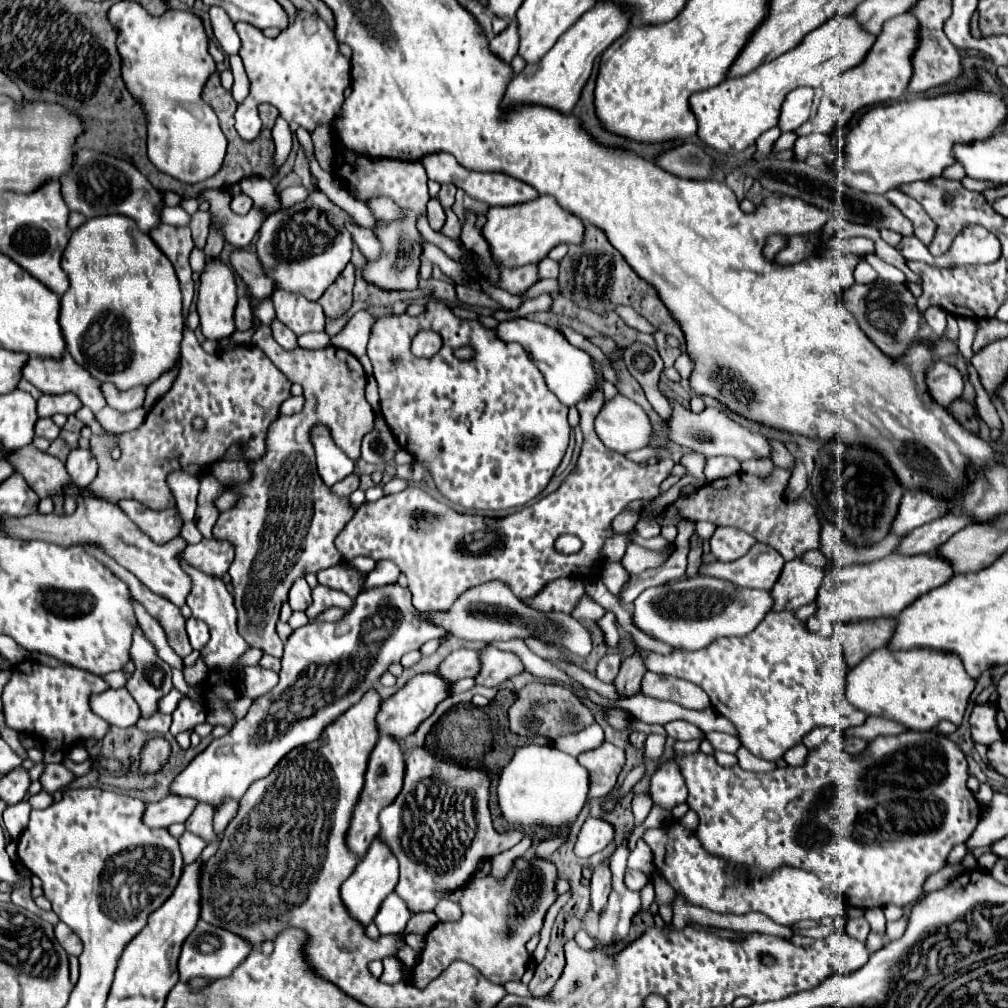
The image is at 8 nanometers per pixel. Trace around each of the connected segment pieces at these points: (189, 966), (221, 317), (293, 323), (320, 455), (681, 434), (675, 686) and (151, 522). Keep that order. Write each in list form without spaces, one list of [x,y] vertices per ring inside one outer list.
[[[200,920],[198,926],[194,928],[192,936],[188,936],[182,946],[182,954],[180,954],[180,962],[178,962],[180,980],[186,982],[196,976],[218,980],[218,978],[230,976],[230,972],[234,968],[238,968],[248,958],[250,952],[252,952],[252,946],[242,936],[238,936],[230,930],[224,930],[224,928],[216,928],[204,920]]]
[[[212,260],[200,276],[198,288],[198,314],[200,328],[208,340],[224,340],[232,336],[234,308],[236,308],[236,282],[228,264]]]
[[[278,290],[274,292],[276,318],[284,322],[296,336],[306,332],[322,332],[326,318],[318,302],[304,298],[302,294]]]
[[[325,426],[314,427],[311,441],[315,450],[316,464],[318,464],[318,474],[328,486],[334,486],[336,482],[344,480],[354,472],[354,462],[334,444]]]
[[[672,398],[668,400],[672,406],[672,416],[664,420],[664,426],[666,426],[666,438],[670,442],[676,442],[678,446],[690,448],[694,452],[702,452],[706,456],[734,456],[742,462],[750,460],[752,456],[770,456],[770,446],[766,438],[734,422],[726,410],[706,408],[700,414],[696,414],[690,408],[684,408],[678,400],[672,400]]]
[[[646,672],[646,680],[642,680],[642,694],[654,696],[660,700],[672,700],[692,710],[710,708],[710,700],[700,686],[682,678],[674,678],[674,676]]]
[[[120,500],[118,504],[130,516],[130,520],[134,520],[134,524],[138,524],[138,528],[158,544],[164,544],[180,534],[182,518],[176,508],[150,510],[136,500]]]

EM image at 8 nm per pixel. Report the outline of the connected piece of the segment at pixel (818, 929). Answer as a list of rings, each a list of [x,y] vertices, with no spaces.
[[[817,925],[816,927],[810,929],[793,929],[795,934],[800,934],[803,936],[808,936],[816,939],[826,938],[831,932],[833,933],[835,929],[833,926],[822,926]]]

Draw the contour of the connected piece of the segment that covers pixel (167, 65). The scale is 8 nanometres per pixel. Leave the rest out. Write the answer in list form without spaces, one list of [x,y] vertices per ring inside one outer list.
[[[116,2],[110,8],[110,22],[120,30],[116,46],[122,58],[122,80],[146,112],[148,138],[152,138],[148,156],[154,166],[188,184],[214,176],[226,154],[226,138],[214,110],[202,100],[202,88],[216,72],[202,20],[188,10],[150,16],[136,2]]]

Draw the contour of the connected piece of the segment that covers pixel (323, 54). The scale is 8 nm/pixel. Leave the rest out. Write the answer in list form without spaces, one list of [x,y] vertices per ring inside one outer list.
[[[298,10],[296,22],[276,38],[264,36],[261,30],[245,22],[236,23],[235,29],[242,40],[238,54],[250,80],[248,98],[236,110],[238,134],[248,142],[260,136],[258,104],[262,102],[276,106],[286,122],[296,122],[308,132],[314,132],[318,124],[332,128],[342,112],[344,88],[351,83],[350,59],[340,54],[332,28],[318,14]]]

